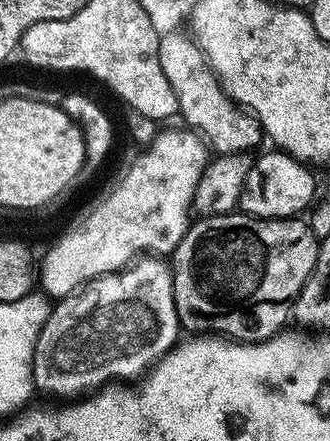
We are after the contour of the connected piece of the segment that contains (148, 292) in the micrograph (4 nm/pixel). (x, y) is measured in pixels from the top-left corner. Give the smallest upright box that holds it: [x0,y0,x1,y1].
[32,258,182,398]

